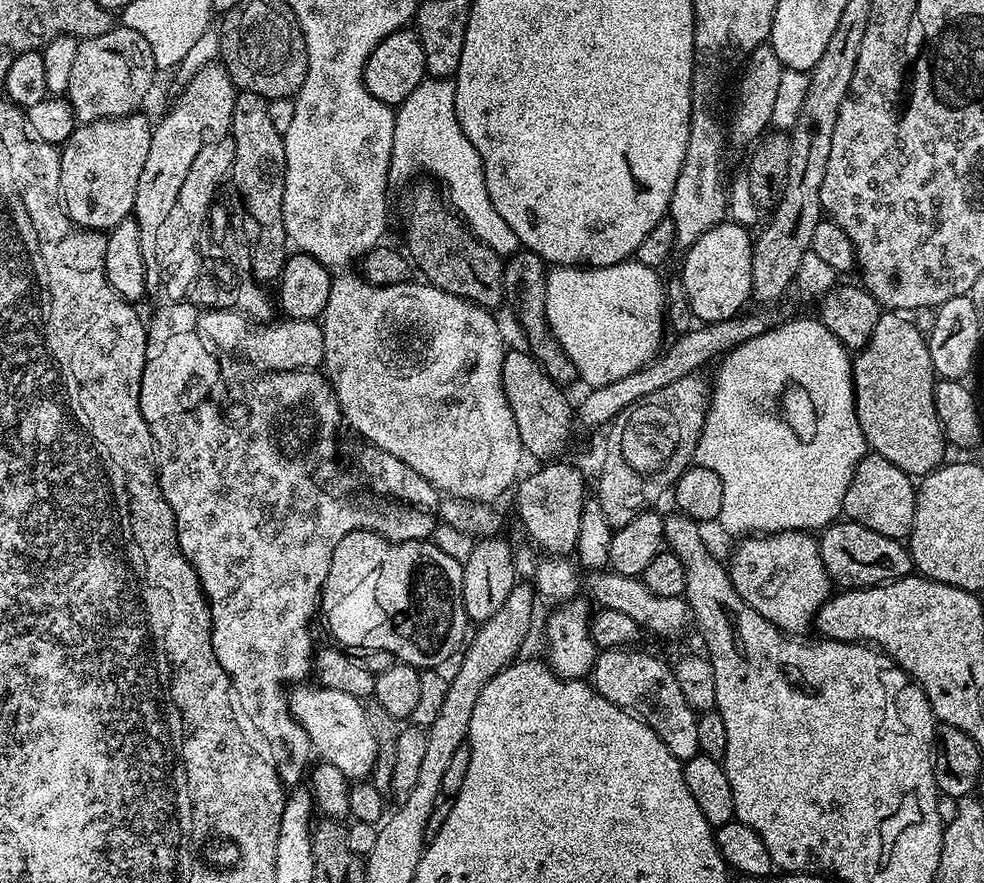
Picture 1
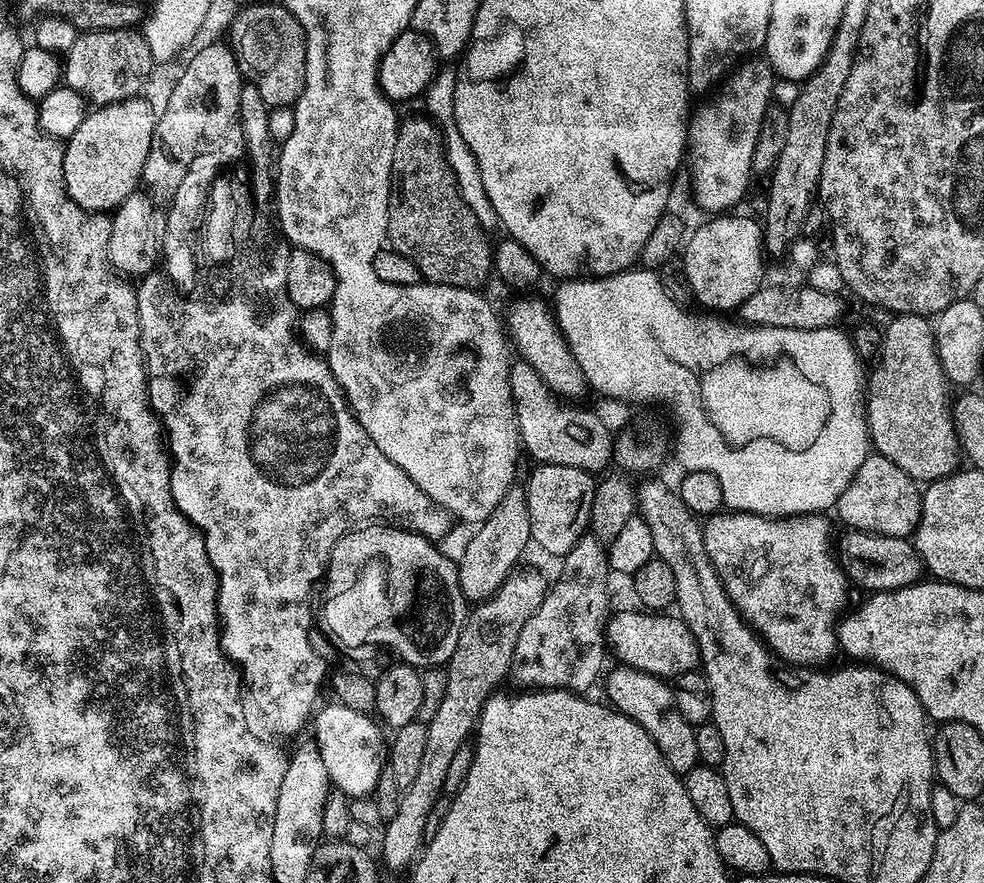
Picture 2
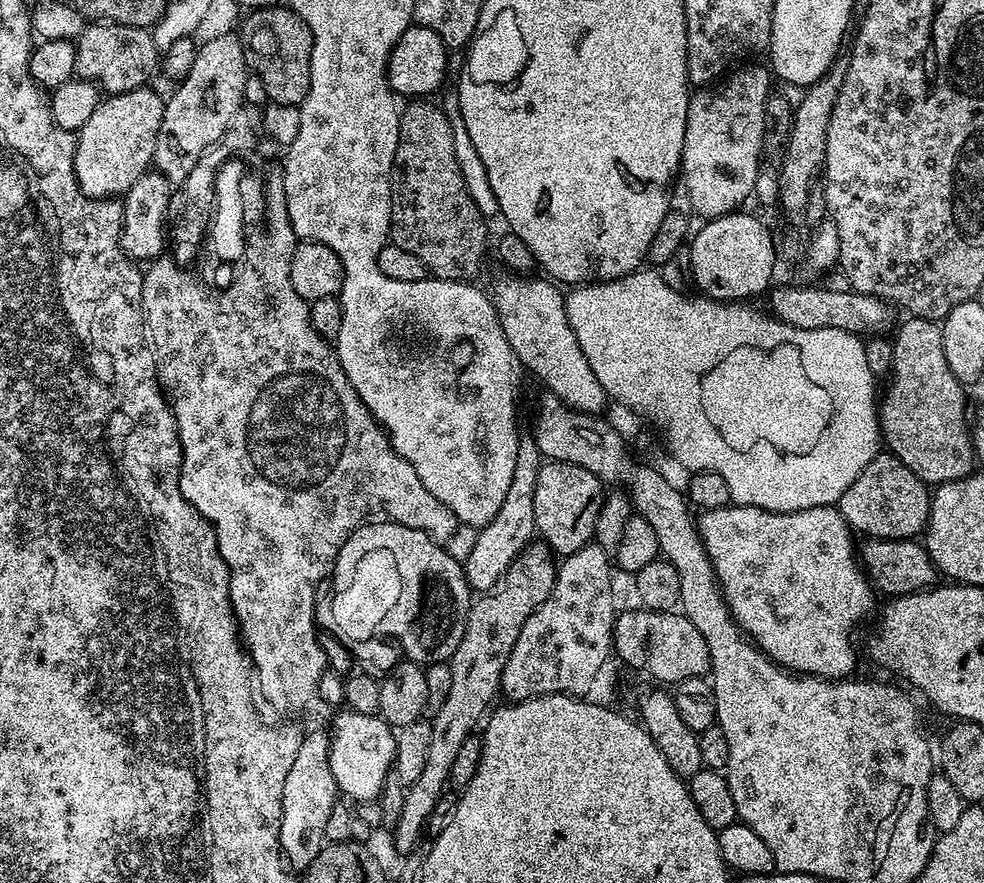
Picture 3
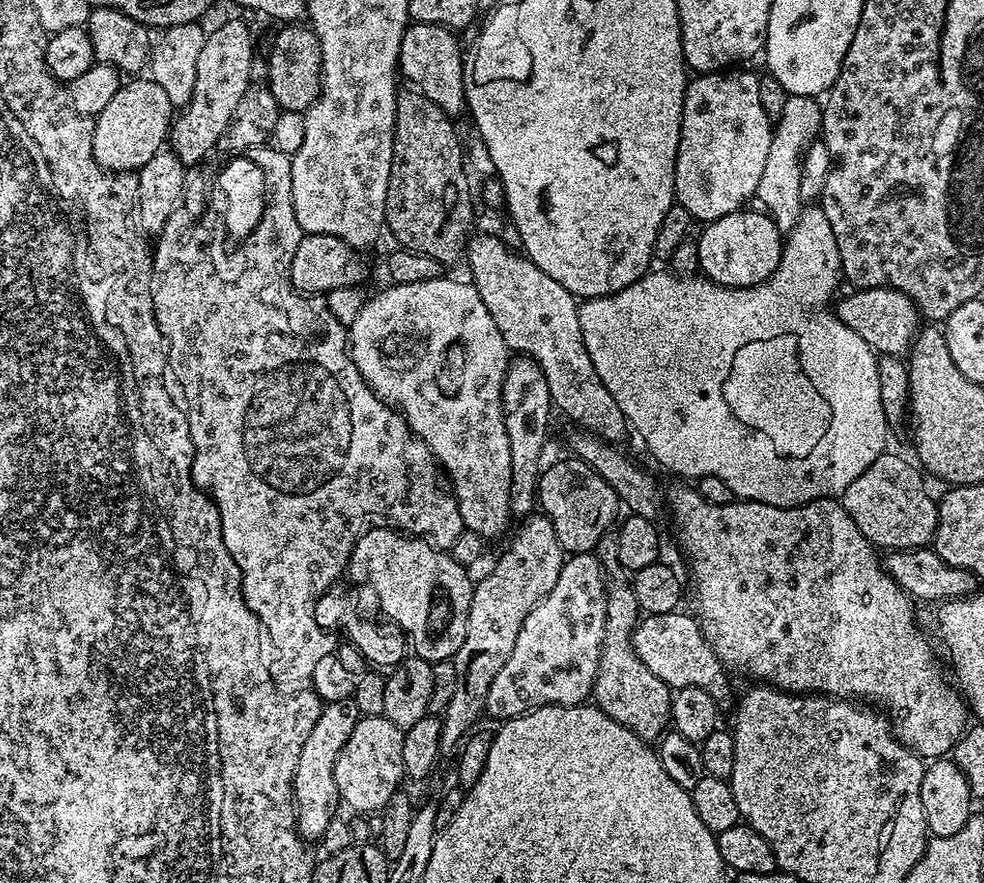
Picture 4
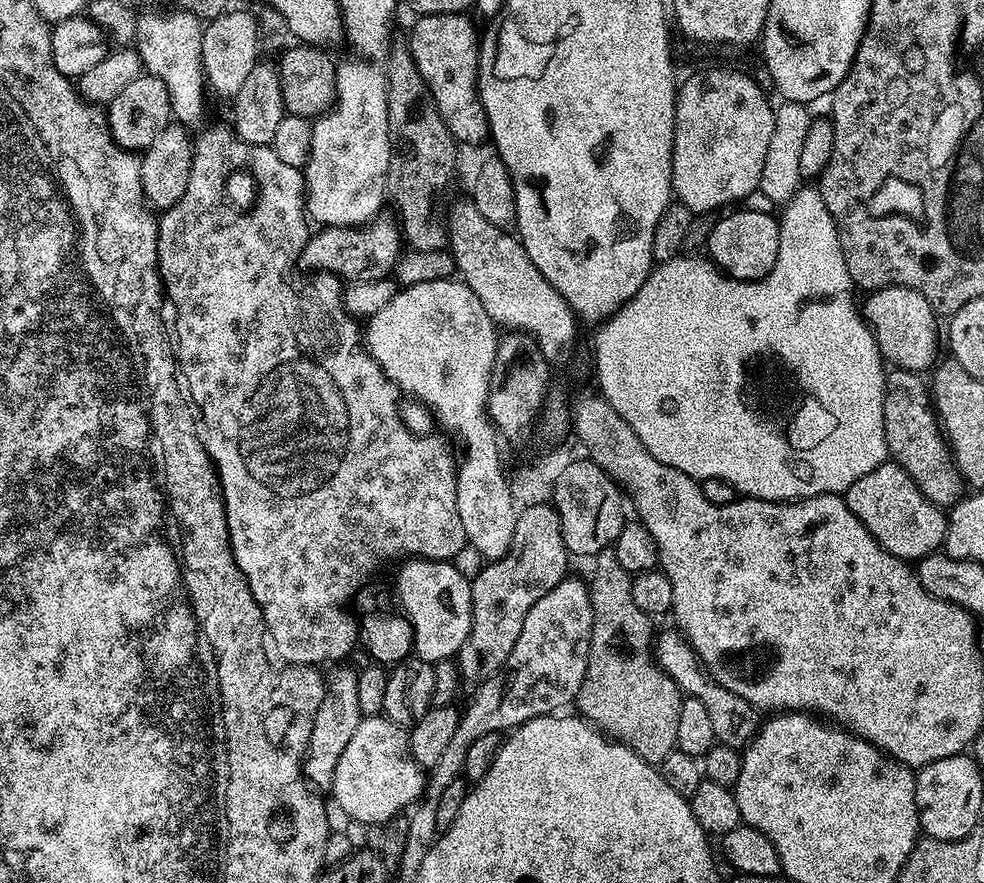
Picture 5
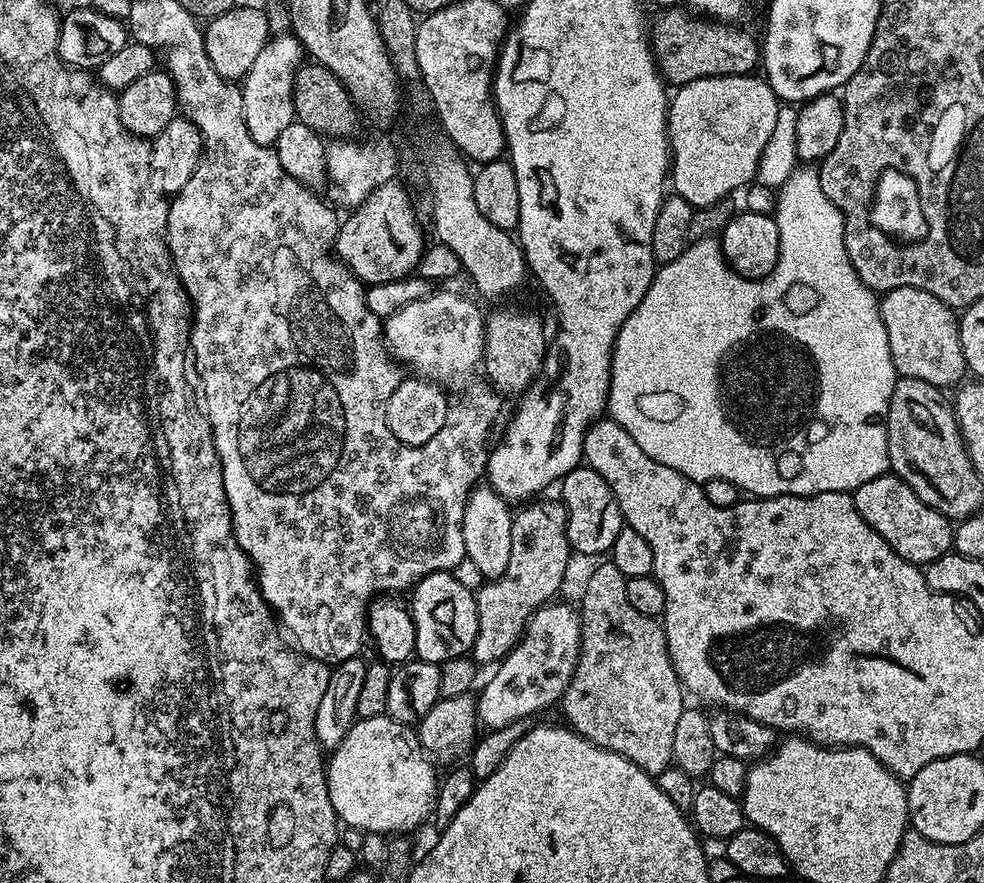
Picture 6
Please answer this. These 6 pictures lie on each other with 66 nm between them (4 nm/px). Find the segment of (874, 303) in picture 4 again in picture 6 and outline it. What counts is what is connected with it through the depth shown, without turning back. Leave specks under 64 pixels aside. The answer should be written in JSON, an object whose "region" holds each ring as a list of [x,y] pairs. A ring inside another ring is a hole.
{"region":[[[914,286],[892,288],[883,293],[879,297],[879,301],[880,317],[888,331],[890,358],[901,377],[913,376],[916,379],[932,383],[941,390],[947,389],[947,384],[956,386],[965,379],[966,365],[960,345],[960,322],[953,309],[947,308],[941,300],[934,298],[934,294],[926,294],[926,290],[918,290]]]}

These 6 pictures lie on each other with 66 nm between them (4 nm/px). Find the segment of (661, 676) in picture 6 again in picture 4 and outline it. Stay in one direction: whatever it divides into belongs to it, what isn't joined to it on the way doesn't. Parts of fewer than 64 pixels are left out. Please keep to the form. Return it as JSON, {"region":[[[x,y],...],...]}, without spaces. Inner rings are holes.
{"region":[[[615,533],[604,534],[594,550],[594,555],[603,571],[610,577],[606,584],[608,597],[604,645],[600,651],[596,681],[592,687],[595,707],[601,708],[610,718],[614,718],[614,722],[638,734],[638,738],[649,742],[659,741],[670,728],[673,689],[666,682],[662,682],[658,674],[650,674],[650,670],[642,666],[642,658],[638,658],[638,654],[632,649],[632,632],[638,623],[638,609],[629,581],[618,562]]]}

